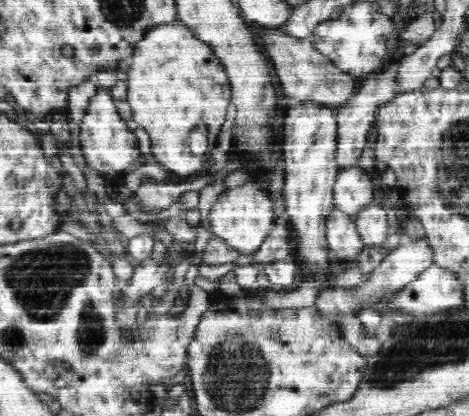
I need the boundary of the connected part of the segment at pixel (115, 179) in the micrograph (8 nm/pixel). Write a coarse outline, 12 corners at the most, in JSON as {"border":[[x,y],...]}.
{"border":[[109,89],[79,126],[86,164],[128,185],[142,152]]}

